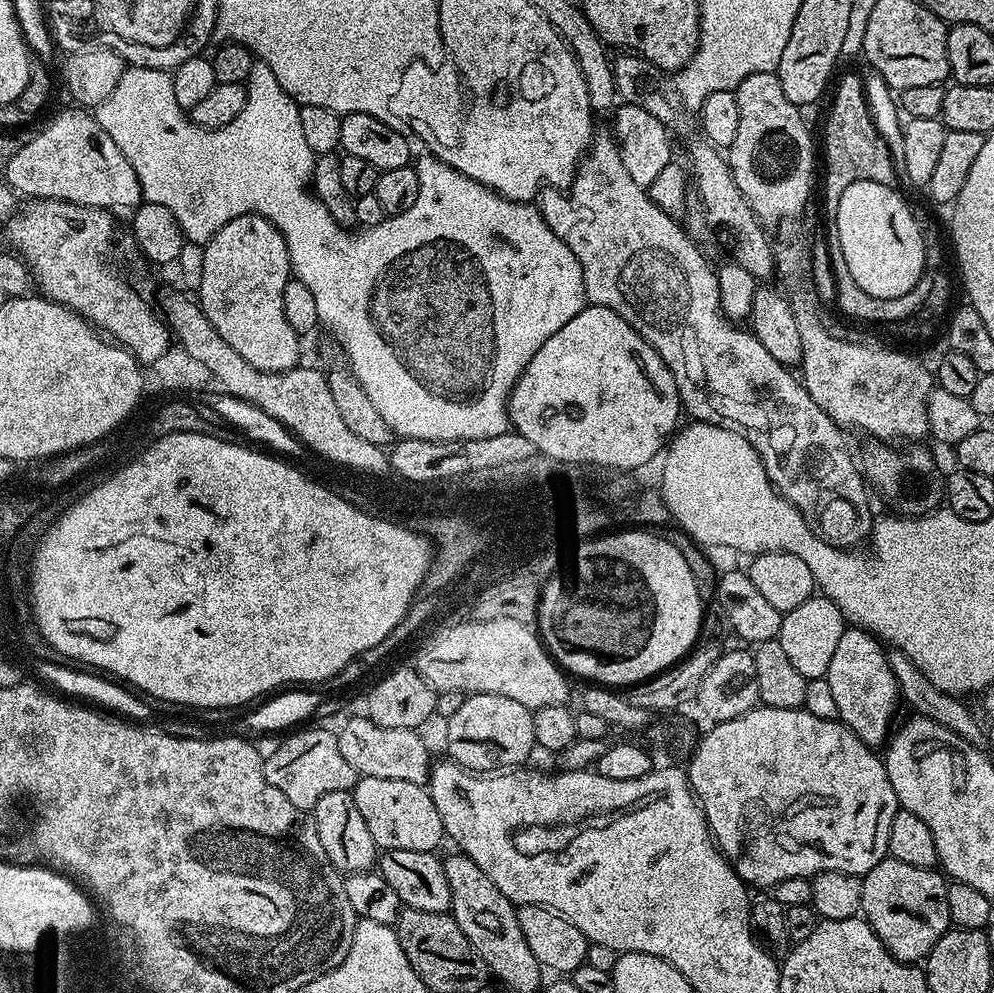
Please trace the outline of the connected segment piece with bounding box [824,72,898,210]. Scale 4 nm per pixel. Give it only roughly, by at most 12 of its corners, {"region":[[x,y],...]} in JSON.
{"region":[[863,79],[831,89],[824,120],[824,204],[854,182],[891,188],[891,152]]}

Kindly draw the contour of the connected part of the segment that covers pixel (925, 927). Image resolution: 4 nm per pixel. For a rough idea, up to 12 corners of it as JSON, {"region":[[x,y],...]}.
{"region":[[885,858],[860,912],[895,960],[928,957],[952,924],[939,871]]}

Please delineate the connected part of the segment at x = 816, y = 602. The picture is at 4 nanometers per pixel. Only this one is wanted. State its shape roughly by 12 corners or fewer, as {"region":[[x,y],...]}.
{"region":[[826,595],[781,615],[778,639],[798,674],[828,675],[846,621]]}

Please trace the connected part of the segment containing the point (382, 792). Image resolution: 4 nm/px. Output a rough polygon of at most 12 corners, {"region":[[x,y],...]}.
{"region":[[360,776],[377,849],[435,853],[446,833],[425,785]]}

